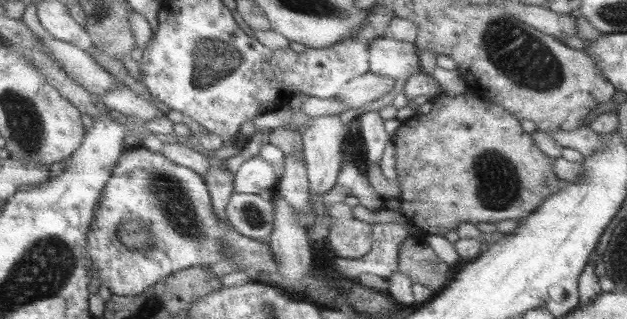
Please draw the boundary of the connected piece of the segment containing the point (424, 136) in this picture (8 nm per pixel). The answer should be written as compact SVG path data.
M471 90L450 97L446 94L439 95L433 100L432 110L427 115L416 113L412 118L401 122L393 141L397 147L397 170L398 180L401 183L403 192L400 199L400 211L409 218L409 221L420 229L423 234L435 234L445 236L449 230L457 229L459 223L472 223L476 225L479 222L495 223L504 219L524 219L551 193L556 193L564 187L565 182L555 178L552 171L552 161L546 157L535 145L529 134L520 129L519 121L511 116L504 108L499 105L489 103L487 100L478 98Z

